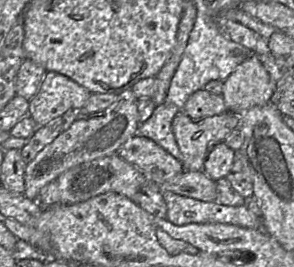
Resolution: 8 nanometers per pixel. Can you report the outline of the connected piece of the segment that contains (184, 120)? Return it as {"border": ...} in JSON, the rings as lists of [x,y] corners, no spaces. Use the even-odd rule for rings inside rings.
{"border":[[[183,110],[172,122],[177,145],[183,156],[186,171],[201,171],[212,146],[223,142],[235,128],[239,128],[239,115],[226,111],[222,114],[193,120]]]}

